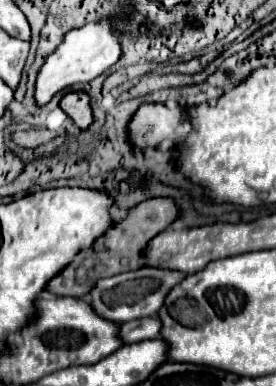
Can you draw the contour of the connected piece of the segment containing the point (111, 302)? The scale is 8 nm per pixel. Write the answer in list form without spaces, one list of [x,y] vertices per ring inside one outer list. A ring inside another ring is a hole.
[[[144,266],[134,272],[124,272],[124,274],[116,274],[112,278],[100,280],[96,284],[96,288],[90,292],[90,296],[86,296],[86,300],[96,308],[96,312],[100,316],[106,316],[108,320],[116,320],[116,322],[130,322],[136,318],[154,316],[164,306],[168,292],[176,284],[180,284],[184,278],[186,278],[186,274],[178,272],[178,270]]]

